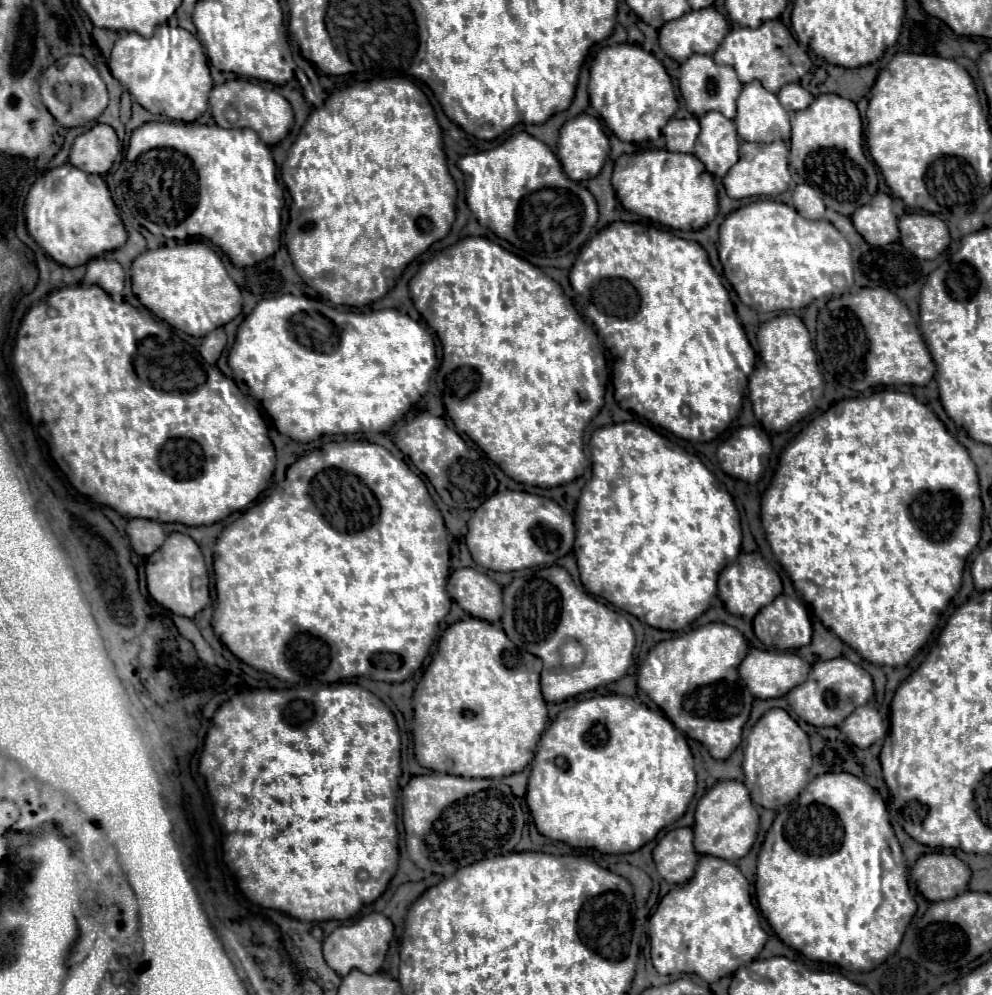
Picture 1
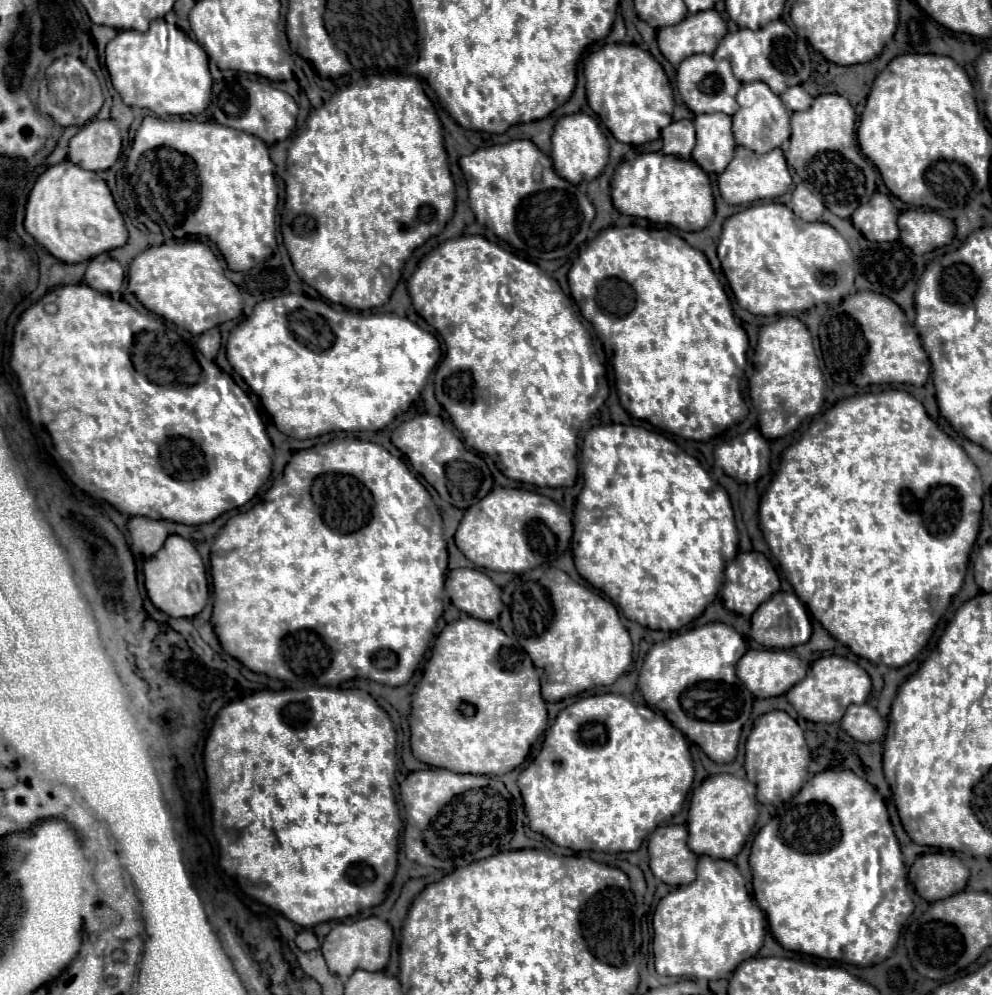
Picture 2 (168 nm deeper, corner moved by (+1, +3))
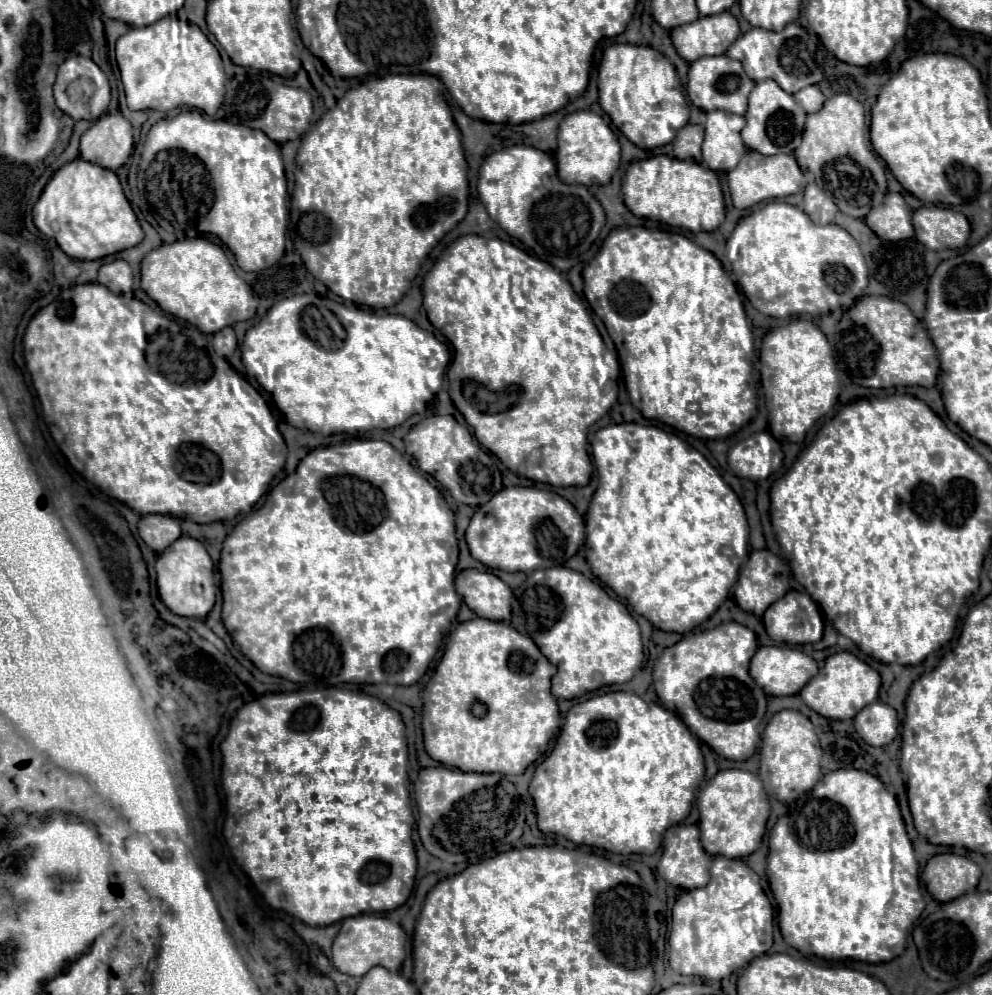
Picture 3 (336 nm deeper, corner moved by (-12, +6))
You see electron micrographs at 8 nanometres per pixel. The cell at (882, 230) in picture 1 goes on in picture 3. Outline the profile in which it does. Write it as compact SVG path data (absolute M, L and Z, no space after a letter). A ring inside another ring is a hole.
M888 192L884 198L884 204L874 208L866 216L866 224L882 240L890 240L890 242L908 240L914 234L910 214L912 214L912 210L908 208L902 194Z

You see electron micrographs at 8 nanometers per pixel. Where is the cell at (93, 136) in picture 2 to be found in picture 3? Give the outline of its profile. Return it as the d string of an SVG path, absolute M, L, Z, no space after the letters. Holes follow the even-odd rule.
M122 114L100 116L80 138L80 156L108 170L118 170L132 154L132 124Z

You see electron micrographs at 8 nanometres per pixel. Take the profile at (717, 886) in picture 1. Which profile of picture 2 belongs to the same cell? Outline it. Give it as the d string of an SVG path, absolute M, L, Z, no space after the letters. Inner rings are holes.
M699 857L699 865L697 865L697 879L689 885L677 887L673 891L669 891L657 905L655 915L653 915L653 957L655 957L655 969L659 975L673 975L673 977L697 977L697 979L725 979L729 973L733 973L733 969L749 959L755 957L763 945L763 937L765 937L765 921L763 921L763 911L755 905L755 901L751 899L751 895L747 893L745 887L745 879L739 873L737 865L733 861L721 861L721 859L711 859L711 857Z

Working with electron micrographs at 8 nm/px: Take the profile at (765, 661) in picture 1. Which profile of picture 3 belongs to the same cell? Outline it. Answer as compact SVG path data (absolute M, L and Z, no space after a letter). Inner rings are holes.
M788 645L760 646L758 652L750 660L750 676L758 682L758 686L768 696L798 694L814 674L818 674L818 664L814 662L814 658L804 654L798 647Z

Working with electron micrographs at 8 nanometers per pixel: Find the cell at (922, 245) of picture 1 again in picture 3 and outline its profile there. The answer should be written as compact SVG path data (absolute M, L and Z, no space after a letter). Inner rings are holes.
M922 206L912 214L916 240L928 250L962 248L970 236L970 224L962 212L940 206Z

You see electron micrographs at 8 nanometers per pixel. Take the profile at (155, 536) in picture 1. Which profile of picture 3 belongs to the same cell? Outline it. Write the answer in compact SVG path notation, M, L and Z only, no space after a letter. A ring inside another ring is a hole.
M146 514L140 518L138 524L140 538L154 550L164 552L174 540L180 538L180 520L174 516L162 514Z

